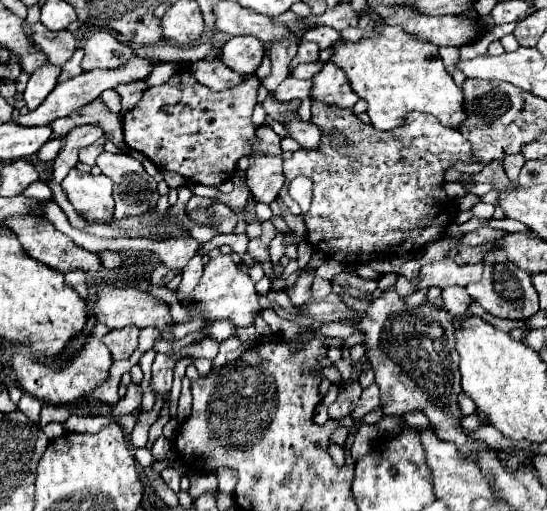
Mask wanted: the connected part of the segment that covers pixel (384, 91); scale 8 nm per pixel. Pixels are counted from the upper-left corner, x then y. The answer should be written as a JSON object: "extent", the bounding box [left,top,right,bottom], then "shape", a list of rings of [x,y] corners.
{"extent":[329,25,465,131],"shape":[[[385,25],[381,31],[373,29],[357,43],[339,39],[331,49],[333,55],[329,61],[345,71],[351,89],[367,101],[367,115],[375,129],[389,131],[401,125],[409,111],[433,113],[447,127],[457,127],[465,119],[461,87],[457,87],[447,73],[437,45],[423,43],[403,33],[401,27]]]}

